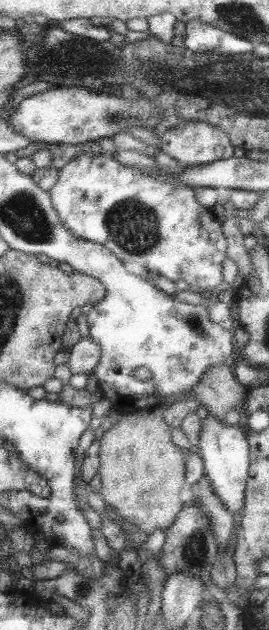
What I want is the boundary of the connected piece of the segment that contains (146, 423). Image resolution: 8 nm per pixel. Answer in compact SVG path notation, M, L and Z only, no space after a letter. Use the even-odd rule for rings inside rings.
M163 408L139 410L125 415L104 432L100 440L98 474L105 501L130 528L149 534L158 529L168 530L185 506L181 501L181 489L186 484L186 456L186 452L174 442L173 427L165 421Z

